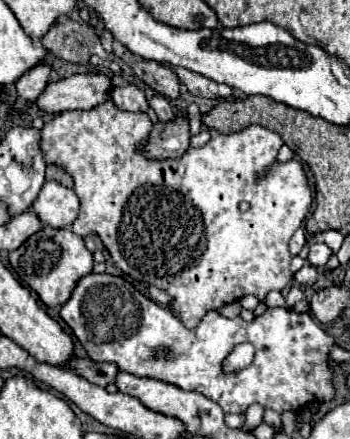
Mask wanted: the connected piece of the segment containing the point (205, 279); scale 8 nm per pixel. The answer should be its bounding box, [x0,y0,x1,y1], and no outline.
[41,101,311,329]

